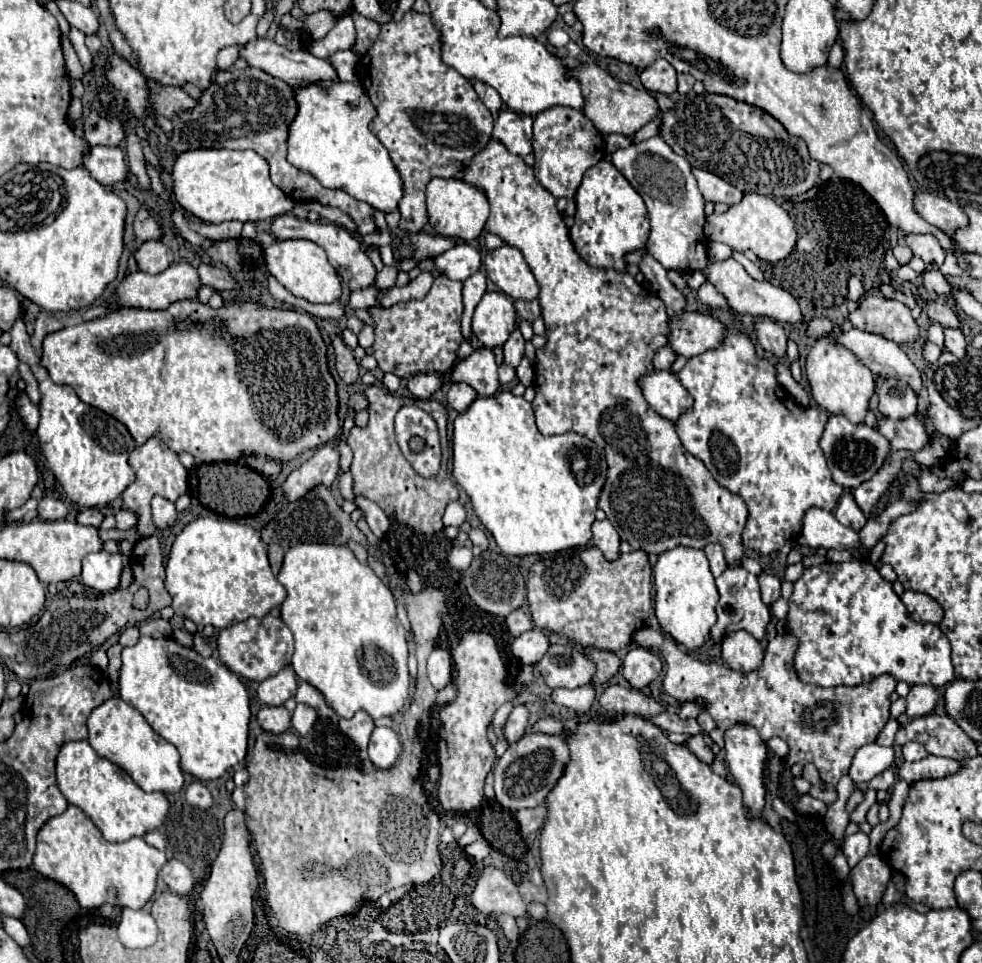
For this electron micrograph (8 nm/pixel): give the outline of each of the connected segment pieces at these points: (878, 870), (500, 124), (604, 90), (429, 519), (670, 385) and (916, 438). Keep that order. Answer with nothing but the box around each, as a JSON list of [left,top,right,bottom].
[[850,855,892,907],[492,109,532,157],[572,65,660,135],[346,385,458,535],[640,371,694,423],[880,415,934,451]]

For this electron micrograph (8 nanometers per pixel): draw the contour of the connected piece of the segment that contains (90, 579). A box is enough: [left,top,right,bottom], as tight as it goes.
[82,551,128,591]

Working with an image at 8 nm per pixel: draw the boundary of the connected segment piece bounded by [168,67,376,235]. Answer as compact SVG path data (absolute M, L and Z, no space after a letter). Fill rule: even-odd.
M246 67L236 71L218 71L214 83L202 91L196 99L196 107L180 109L172 115L172 135L168 139L168 153L178 157L192 149L252 149L260 153L270 163L270 177L276 187L280 187L294 201L318 201L328 207L344 211L358 227L360 235L376 231L374 211L368 203L356 201L342 189L326 189L310 173L296 169L286 161L288 153L288 127L298 113L294 89L268 75L262 69Z

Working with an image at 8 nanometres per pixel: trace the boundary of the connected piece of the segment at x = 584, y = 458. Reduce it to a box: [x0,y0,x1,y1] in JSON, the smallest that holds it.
[452,391,606,555]

